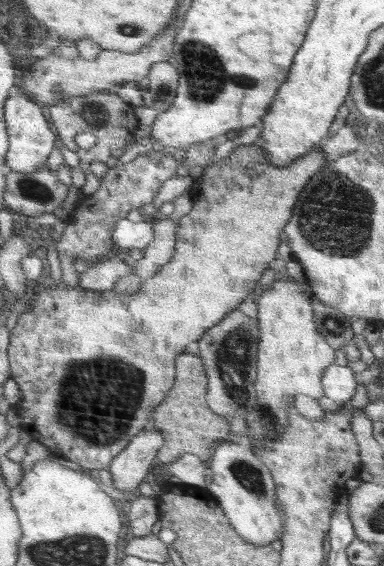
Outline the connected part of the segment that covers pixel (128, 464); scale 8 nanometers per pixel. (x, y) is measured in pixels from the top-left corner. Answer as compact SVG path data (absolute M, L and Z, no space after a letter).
M153 426L139 432L106 468L113 481L111 489L125 490L133 497L140 482L146 480L149 471L154 470L163 442L163 432Z

